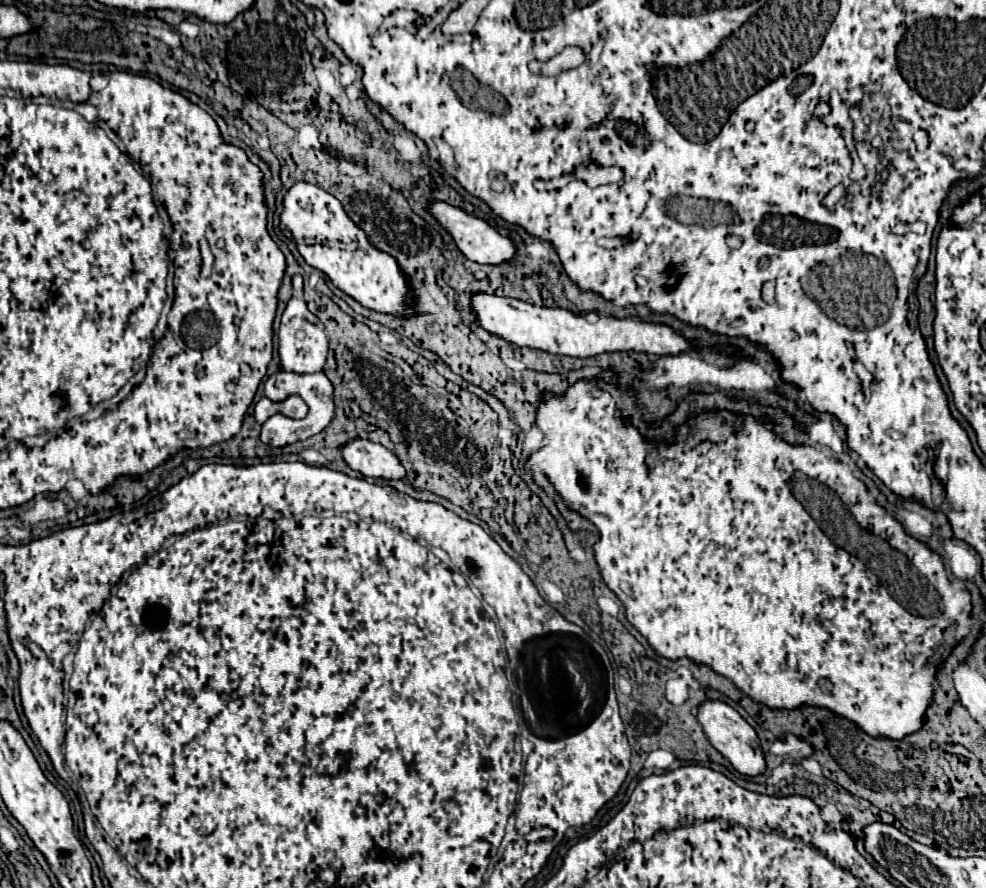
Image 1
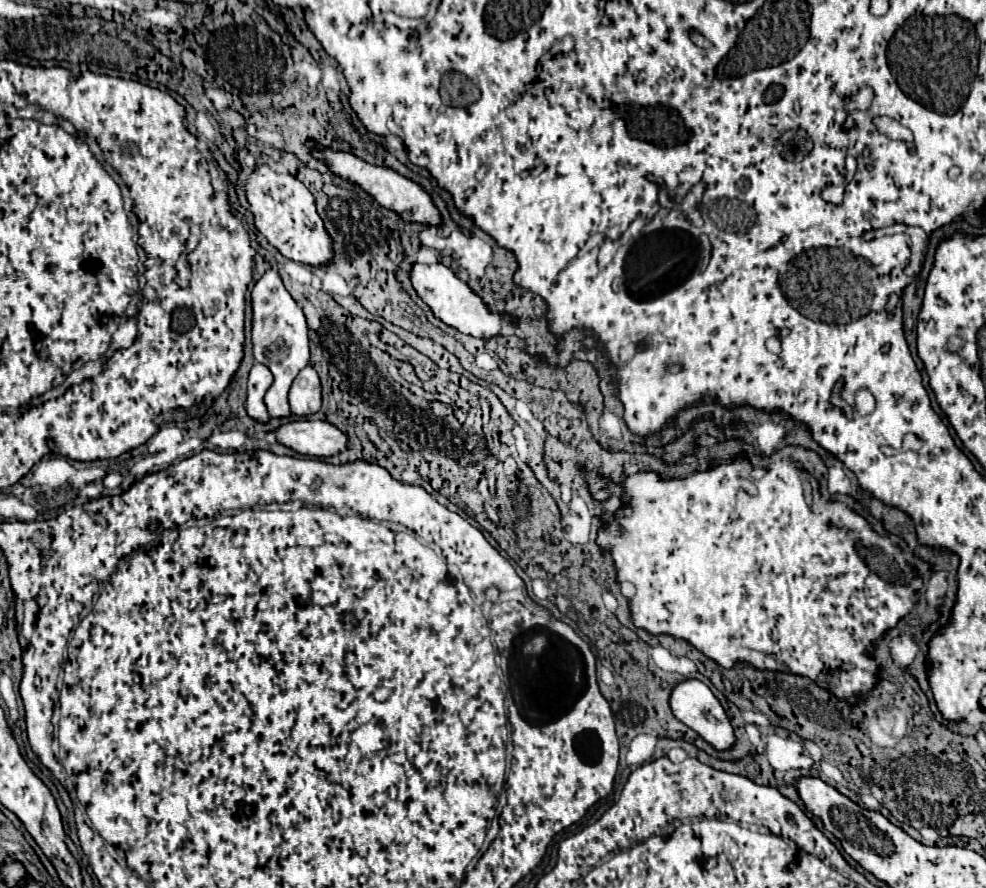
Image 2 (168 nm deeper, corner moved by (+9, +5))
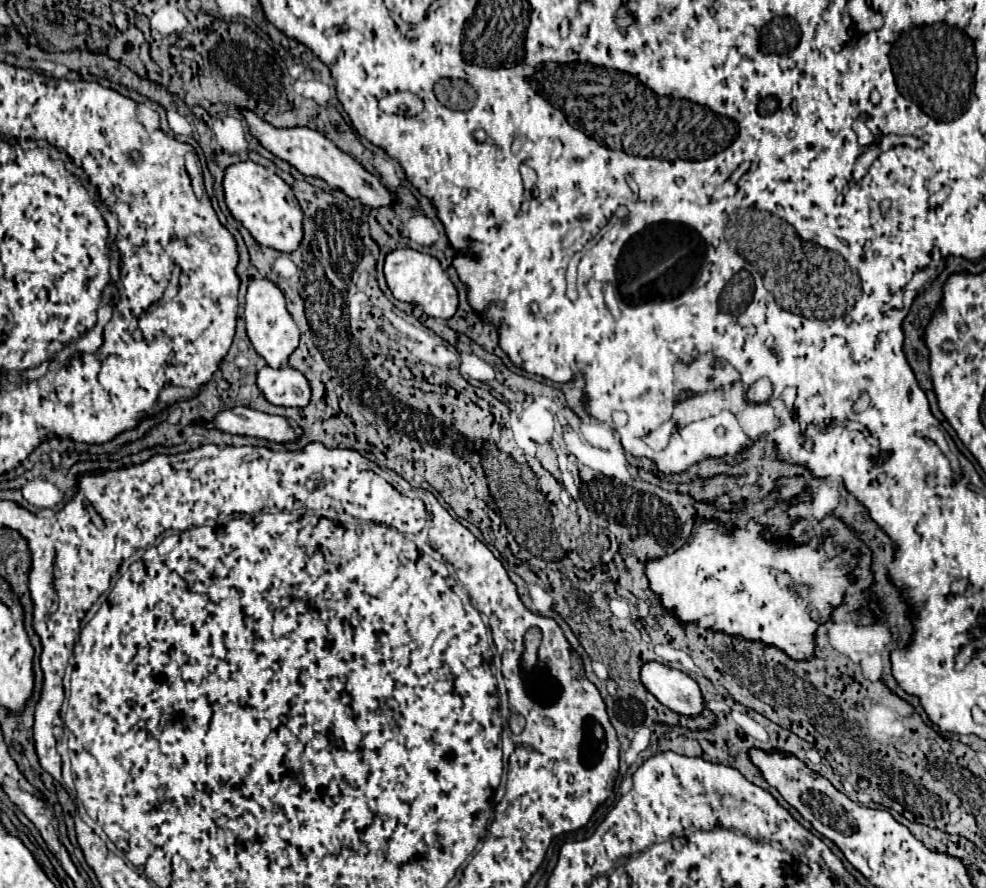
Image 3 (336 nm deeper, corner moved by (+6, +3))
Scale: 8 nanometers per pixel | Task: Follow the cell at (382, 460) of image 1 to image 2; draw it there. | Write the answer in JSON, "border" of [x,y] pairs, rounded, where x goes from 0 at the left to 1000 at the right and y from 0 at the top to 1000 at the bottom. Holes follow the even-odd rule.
{"border":[[[296,473],[278,484],[280,498],[310,514],[337,514],[351,505],[351,491],[333,475]]]}

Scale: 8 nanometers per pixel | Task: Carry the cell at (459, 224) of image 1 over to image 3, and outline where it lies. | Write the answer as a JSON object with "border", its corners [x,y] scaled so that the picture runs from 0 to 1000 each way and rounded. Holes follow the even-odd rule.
{"border":[[[246,124],[246,131],[253,140],[255,151],[279,176],[283,176],[285,180],[293,182],[295,187],[299,187],[305,196],[309,198],[324,198],[328,200],[336,212],[350,216],[354,223],[364,223],[368,230],[376,232],[376,234],[397,234],[401,230],[401,221],[397,214],[392,214],[388,209],[388,205],[372,194],[356,173],[350,173],[348,169],[344,169],[336,158],[332,158],[326,149],[315,146],[315,144],[277,144],[275,140],[271,140],[269,135],[263,135],[257,126]]]}

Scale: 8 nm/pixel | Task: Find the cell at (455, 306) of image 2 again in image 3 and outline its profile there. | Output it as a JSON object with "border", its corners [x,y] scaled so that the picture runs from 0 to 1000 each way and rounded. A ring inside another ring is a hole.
{"border":[[[417,279],[401,282],[390,288],[390,313],[392,313],[395,327],[399,329],[399,333],[403,338],[423,340],[429,345],[433,356],[445,358],[451,363],[461,356],[463,345],[466,345],[466,331],[463,331],[455,309],[445,297],[443,291],[429,286],[429,284],[423,284],[423,282],[417,282]]]}

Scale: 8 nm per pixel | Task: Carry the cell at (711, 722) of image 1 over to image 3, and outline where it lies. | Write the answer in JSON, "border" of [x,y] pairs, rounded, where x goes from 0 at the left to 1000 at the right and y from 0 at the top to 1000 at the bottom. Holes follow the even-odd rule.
{"border":[[[656,745],[650,752],[650,768],[672,795],[691,806],[703,809],[713,802],[715,788],[709,770],[697,764],[701,761],[668,745]]]}

